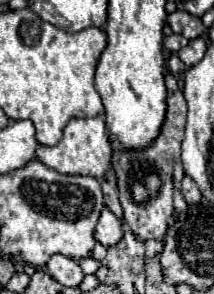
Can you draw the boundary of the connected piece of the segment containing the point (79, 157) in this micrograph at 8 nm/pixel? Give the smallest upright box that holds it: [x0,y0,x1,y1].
[36,116,112,180]

